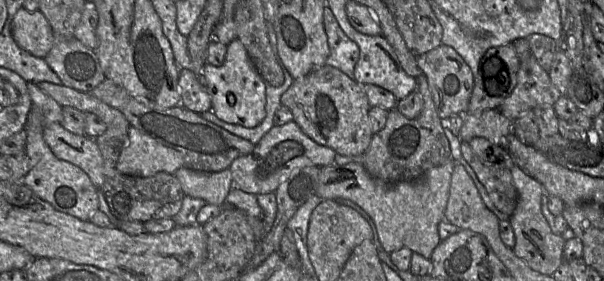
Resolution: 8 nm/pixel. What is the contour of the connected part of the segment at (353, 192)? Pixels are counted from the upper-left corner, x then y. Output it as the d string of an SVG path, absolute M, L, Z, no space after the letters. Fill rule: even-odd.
M449 159L444 164L426 171L414 180L403 180L394 183L383 183L373 178L365 166L359 162L319 167L315 195L325 200L345 199L352 201L372 219L381 247L389 254L405 246L425 258L430 258L441 239L438 234L438 224L444 219L447 205L450 179L455 162Z

